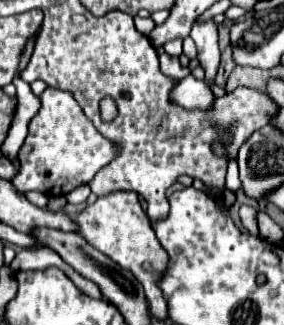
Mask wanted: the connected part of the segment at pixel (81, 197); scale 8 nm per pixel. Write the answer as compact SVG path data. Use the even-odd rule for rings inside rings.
M85 184L77 187L75 190L66 195L66 199L70 204L81 204L86 202L90 194L91 189L88 184Z

